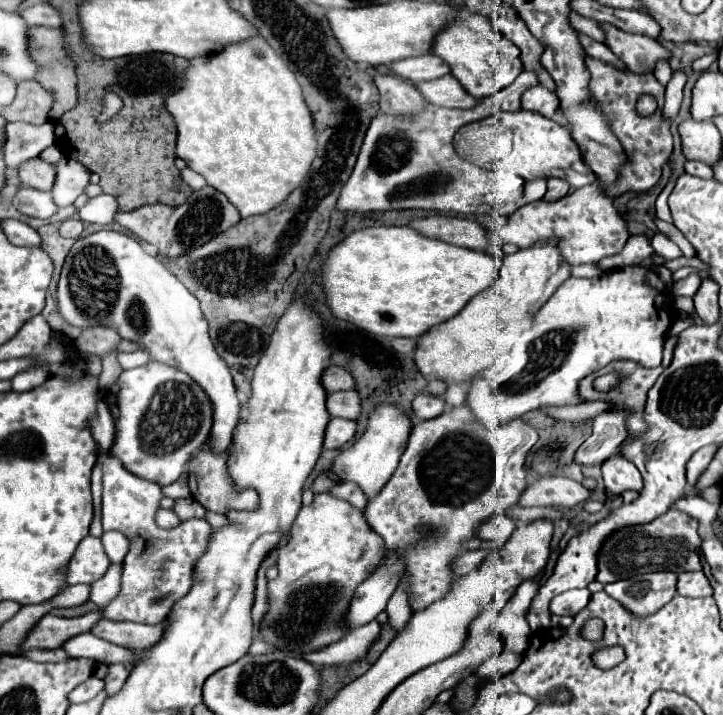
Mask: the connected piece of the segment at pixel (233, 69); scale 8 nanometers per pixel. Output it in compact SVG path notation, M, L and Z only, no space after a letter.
M260 36L246 38L240 44L228 44L220 52L202 58L204 60L190 60L186 80L166 98L166 110L174 116L178 128L176 156L182 158L188 168L202 174L212 188L226 194L242 218L264 214L288 198L316 156L314 124L300 84L282 58Z

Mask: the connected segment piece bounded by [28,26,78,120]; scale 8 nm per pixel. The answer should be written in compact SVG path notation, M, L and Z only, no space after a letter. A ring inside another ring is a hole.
M30 26L28 40L30 40L30 58L38 64L36 82L42 84L42 88L46 88L54 96L50 120L58 120L66 110L74 108L76 100L78 100L74 62L66 56L64 42L62 42L62 30L54 30L54 28L46 28L46 26ZM54 36L56 36L56 50L54 50Z

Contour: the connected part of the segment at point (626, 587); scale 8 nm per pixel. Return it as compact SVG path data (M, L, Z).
M650 572L604 586L604 592L618 600L634 618L658 612L676 594L674 572Z

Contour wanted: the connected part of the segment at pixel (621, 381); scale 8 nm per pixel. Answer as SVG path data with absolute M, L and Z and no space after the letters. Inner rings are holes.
M612 362L608 364L608 368L602 368L590 376L586 376L580 382L580 396L584 400L612 400L614 408L622 410L622 408L630 408L632 416L628 420L628 432L644 432L646 430L646 422L642 418L644 412L644 404L646 404L646 392L652 388L652 384L656 382L656 378L660 376L662 366L654 368L654 370L646 370L646 368L638 368L634 362ZM604 374L618 374L618 384L614 390L608 392L598 392L594 390L594 380L598 376Z

